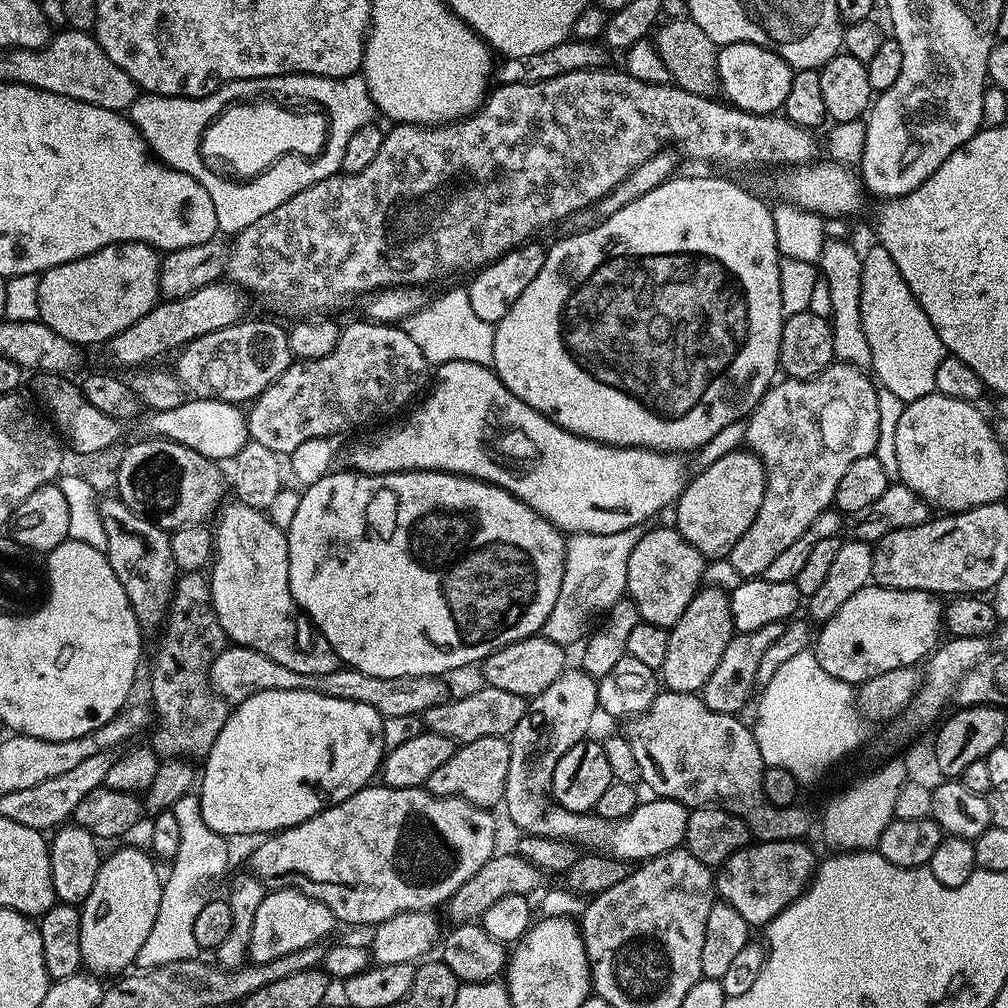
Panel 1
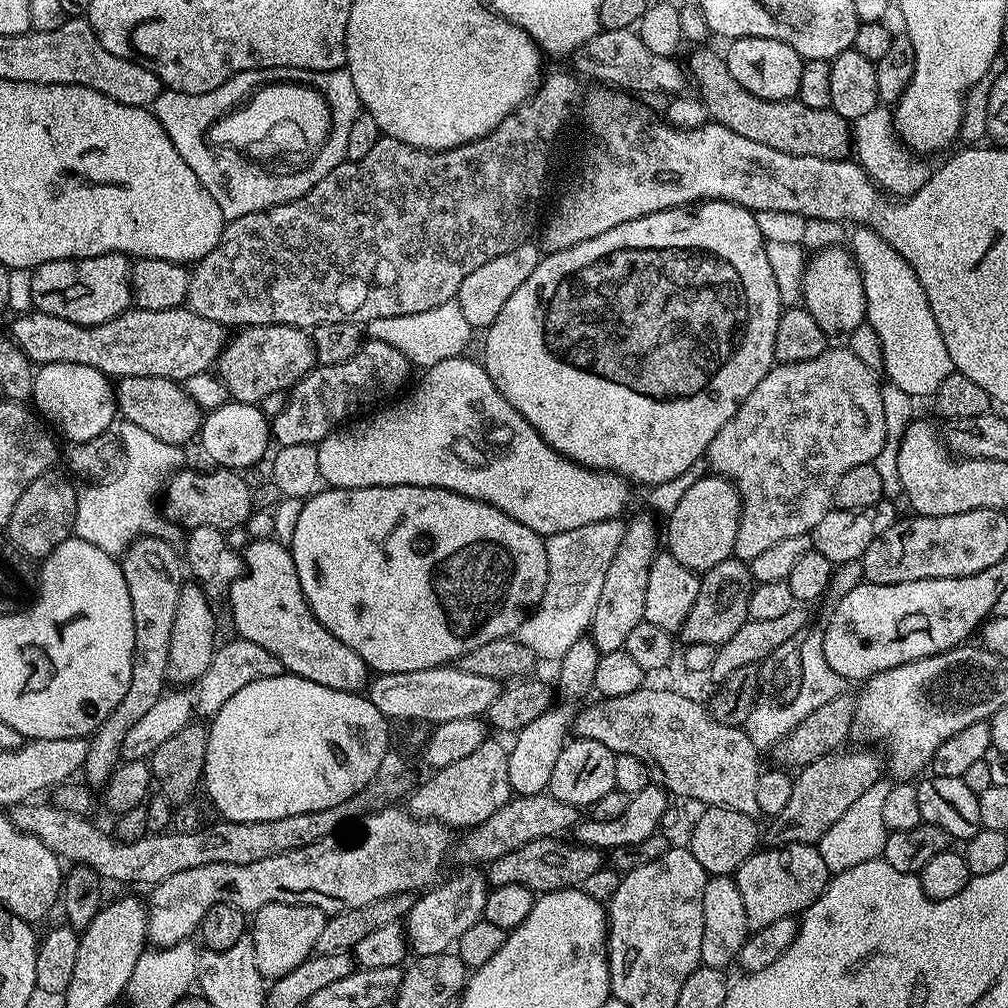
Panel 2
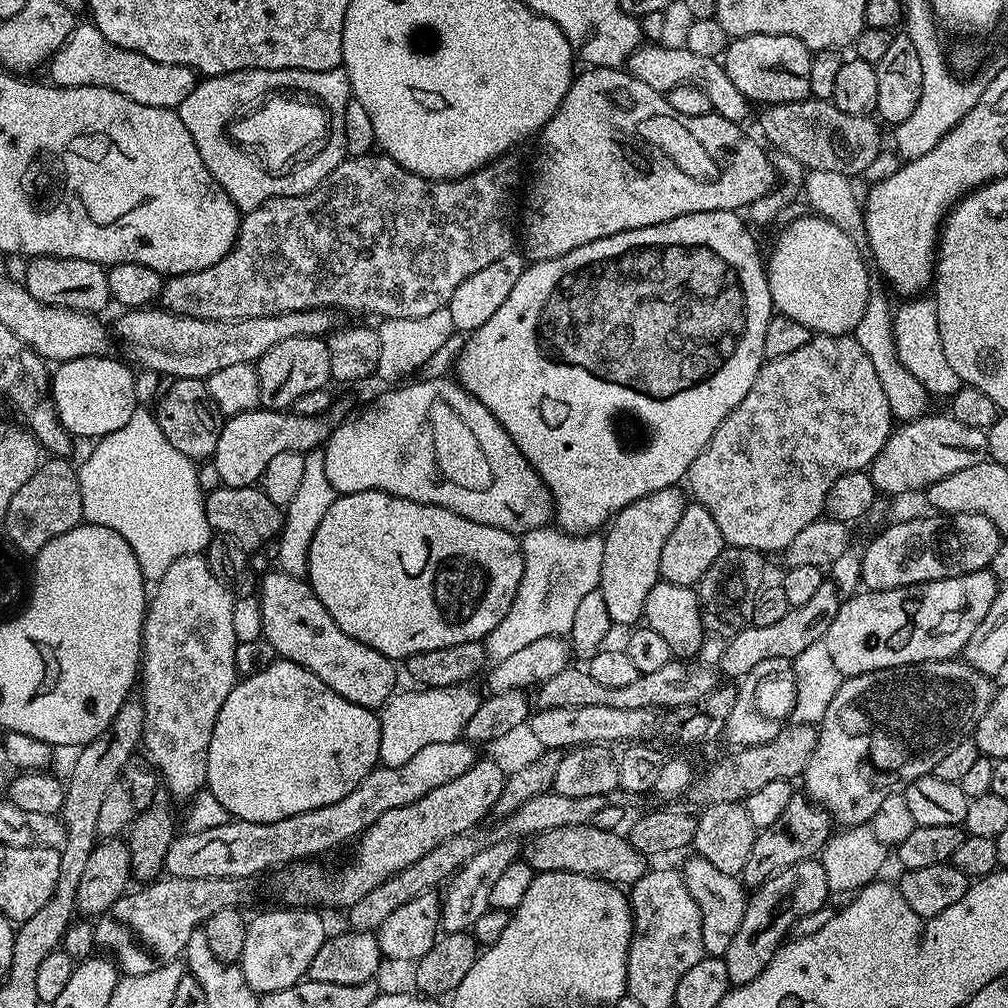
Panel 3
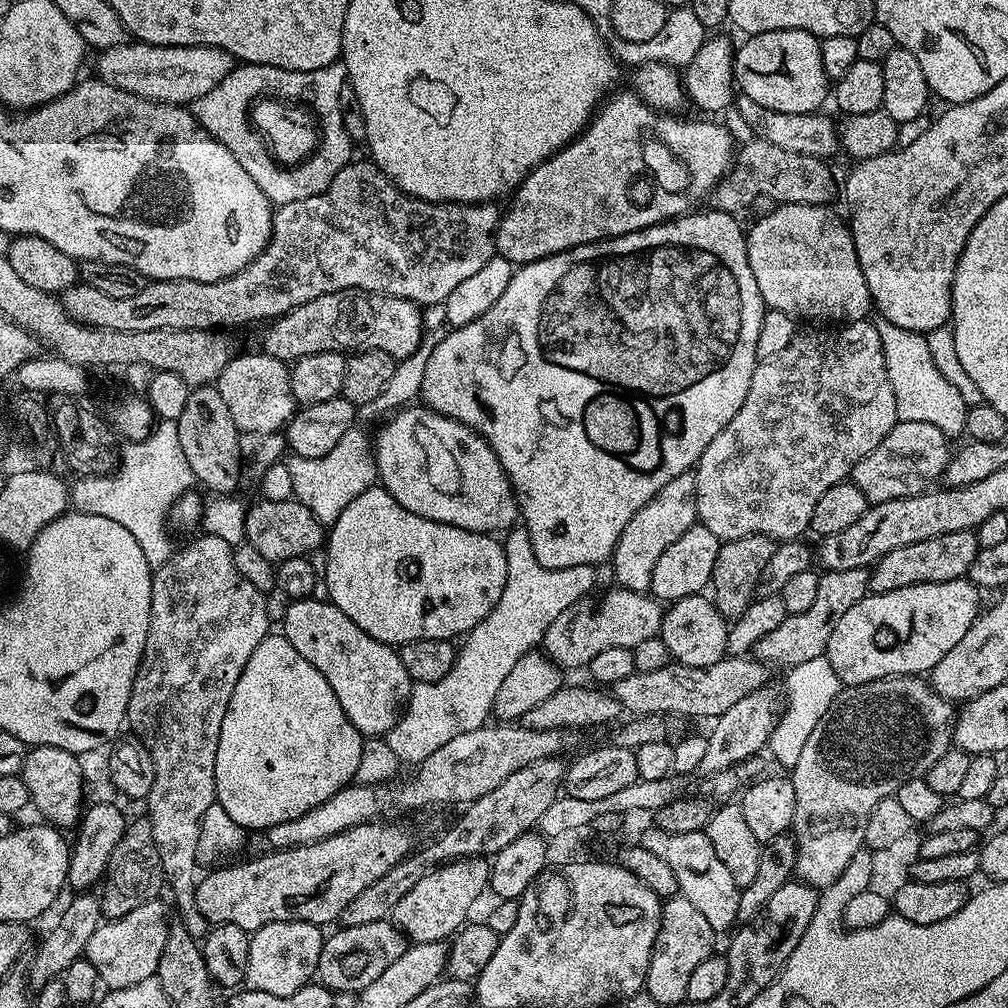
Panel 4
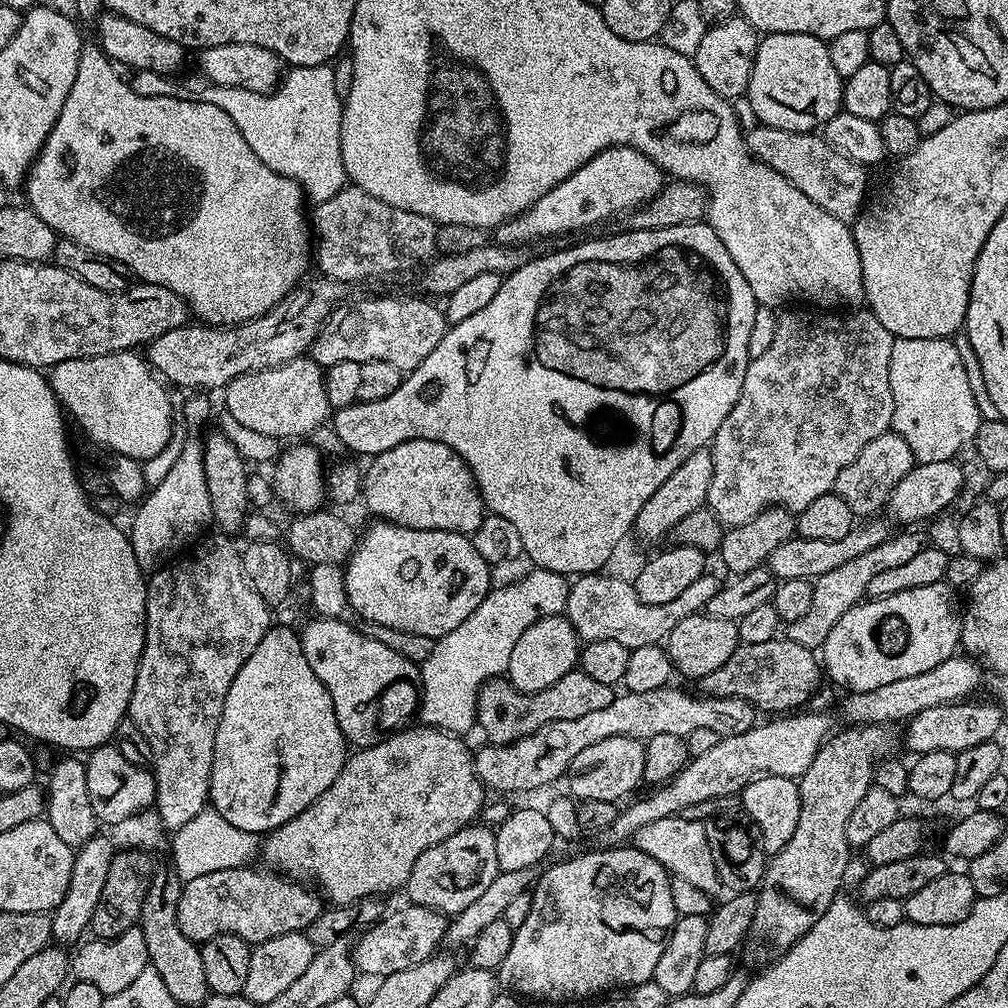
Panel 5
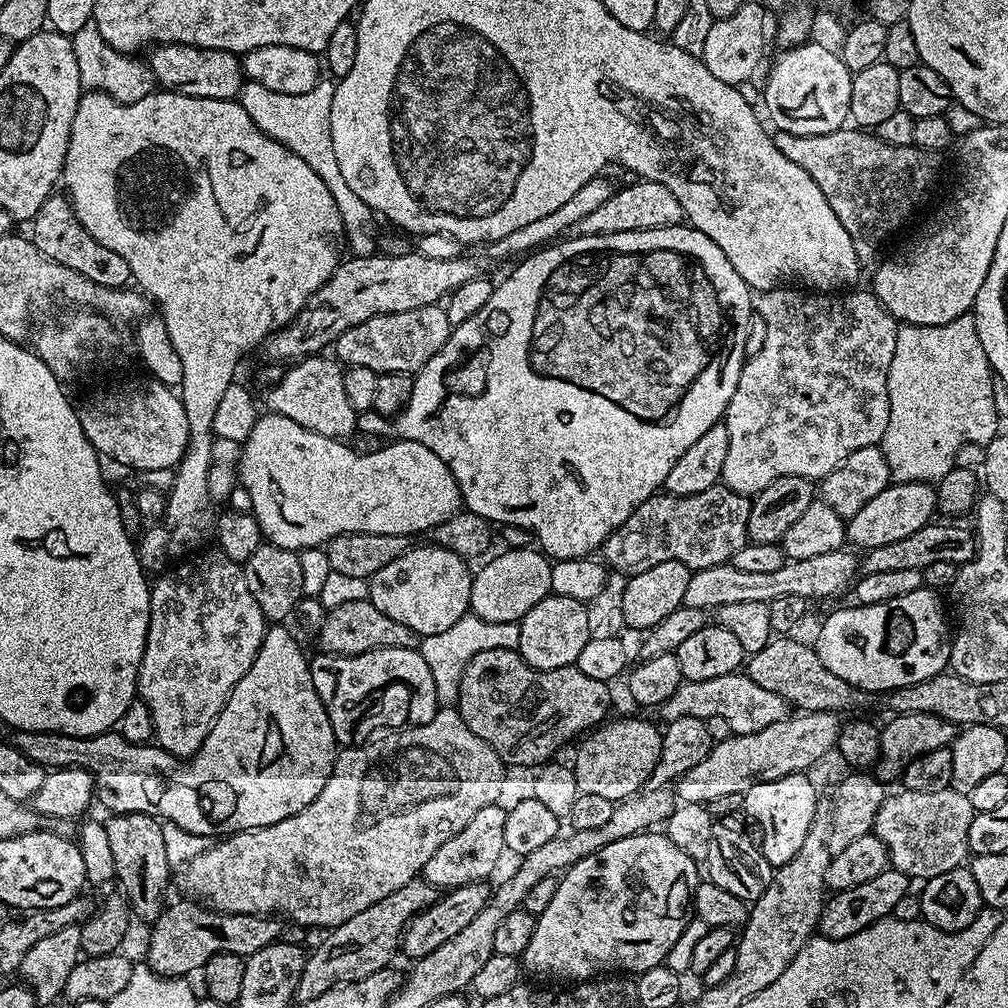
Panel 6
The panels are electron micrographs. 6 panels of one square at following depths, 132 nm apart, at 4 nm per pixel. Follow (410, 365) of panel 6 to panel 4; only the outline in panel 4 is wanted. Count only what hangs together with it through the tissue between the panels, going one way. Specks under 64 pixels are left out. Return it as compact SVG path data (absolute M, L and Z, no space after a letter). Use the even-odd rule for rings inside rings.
M357 288L322 294L314 302L306 302L285 316L278 316L267 325L262 350L285 362L306 358L306 354L323 352L365 352L386 350L397 361L414 354L426 335L421 305L406 298L383 296L377 292L363 292Z

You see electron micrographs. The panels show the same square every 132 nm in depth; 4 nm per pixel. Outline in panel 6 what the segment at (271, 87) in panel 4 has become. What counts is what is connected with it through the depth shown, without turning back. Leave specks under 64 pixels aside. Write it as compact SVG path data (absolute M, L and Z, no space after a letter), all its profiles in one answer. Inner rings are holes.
M322 78L316 83L314 90L306 90L306 94L278 94L274 90L266 90L266 86L248 82L240 90L238 102L266 135L289 148L294 154L298 154L298 158L302 158L302 162L306 162L306 166L310 166L310 170L314 170L314 174L318 174L318 178L322 178L322 182L326 182L326 190L330 190L330 194L334 194L334 202L342 214L345 229L349 233L356 232L356 241L353 242L352 250L350 250L351 255L371 256L374 248L372 248L372 232L368 227L371 226L372 220L374 221L374 213L366 206L366 202L362 202L362 198L358 198L358 194L354 194L354 190L350 190L346 178L342 178L338 157L334 154L334 138L330 138L330 106L334 102L335 89L336 84L328 78Z

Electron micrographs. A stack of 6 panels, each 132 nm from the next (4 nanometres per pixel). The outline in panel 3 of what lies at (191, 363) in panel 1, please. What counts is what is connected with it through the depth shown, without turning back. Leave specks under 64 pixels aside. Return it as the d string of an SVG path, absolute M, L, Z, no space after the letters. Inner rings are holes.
M303 336L302 338L286 338L286 342L278 342L271 350L266 350L255 365L258 378L258 394L260 404L269 410L288 410L299 402L303 396L316 392L330 384L330 350L327 339L319 336Z

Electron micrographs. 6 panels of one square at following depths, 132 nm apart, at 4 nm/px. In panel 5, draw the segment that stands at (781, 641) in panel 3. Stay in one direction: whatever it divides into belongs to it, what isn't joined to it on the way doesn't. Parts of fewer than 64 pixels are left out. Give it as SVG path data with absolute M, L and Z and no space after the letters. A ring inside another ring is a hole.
M900 530L900 533L889 535L886 542L874 546L874 550L866 550L866 554L858 554L858 558L850 558L843 566L830 570L812 581L814 598L803 618L798 622L786 625L787 639L798 642L798 646L806 646L813 650L823 649L826 638L830 638L830 630L834 630L838 618L846 614L855 604L861 603L868 596L870 581L882 570L891 570L894 566L903 566L909 558L914 558L926 546L926 536L920 530Z

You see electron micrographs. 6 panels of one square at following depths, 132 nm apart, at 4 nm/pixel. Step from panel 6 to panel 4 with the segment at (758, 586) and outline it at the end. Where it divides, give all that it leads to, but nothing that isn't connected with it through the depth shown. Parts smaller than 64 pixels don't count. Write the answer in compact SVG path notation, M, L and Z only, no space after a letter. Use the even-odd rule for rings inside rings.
M612 586L596 605L588 603L581 602L562 610L562 614L558 614L558 618L554 618L554 622L550 622L546 630L542 641L543 651L561 669L583 669L590 658L594 658L602 650L610 650L610 646L634 649L638 642L646 642L646 638L660 635L666 608L651 595Z

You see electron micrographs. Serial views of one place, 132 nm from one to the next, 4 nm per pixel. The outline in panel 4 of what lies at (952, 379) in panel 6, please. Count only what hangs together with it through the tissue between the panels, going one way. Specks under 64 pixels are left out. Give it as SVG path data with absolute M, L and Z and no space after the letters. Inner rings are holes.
M881 319L876 329L882 340L882 354L886 358L886 374L894 390L896 414L900 420L930 422L938 426L949 438L955 438L964 432L964 423L968 417L969 405L964 403L962 394L942 378L934 358L930 358L927 335L919 332L907 332L902 326L894 326L889 320Z

